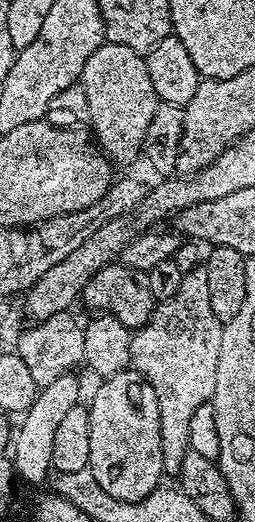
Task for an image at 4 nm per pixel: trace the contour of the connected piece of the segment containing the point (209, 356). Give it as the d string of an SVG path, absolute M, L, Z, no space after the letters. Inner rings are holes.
M201 267L186 273L182 279L182 287L178 287L174 299L159 302L148 322L133 332L130 343L131 368L140 373L146 379L146 383L154 387L154 395L158 395L163 469L167 476L174 477L179 474L182 459L189 450L190 419L194 411L209 404L214 395L214 387L218 383L218 351L222 351L223 330L224 325L216 318L214 310L210 307L210 283L206 280L206 271Z

